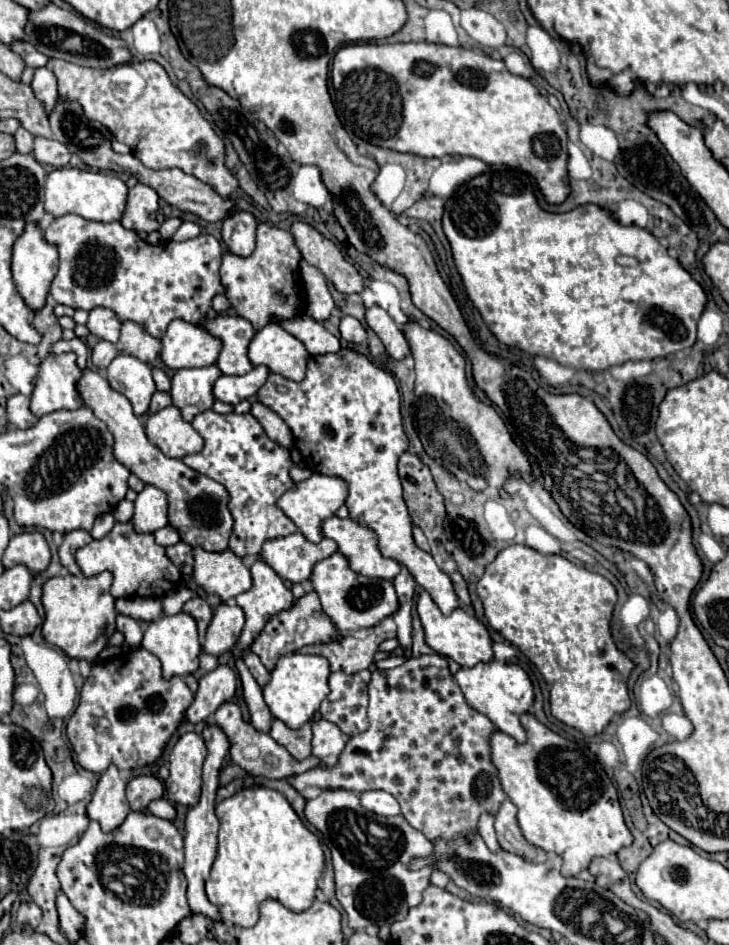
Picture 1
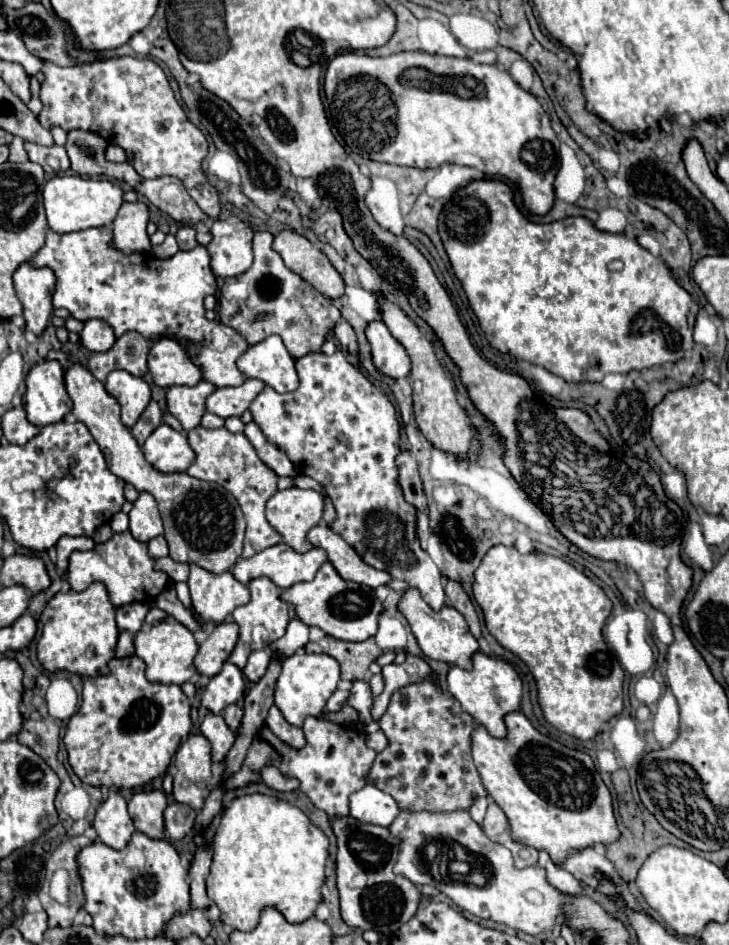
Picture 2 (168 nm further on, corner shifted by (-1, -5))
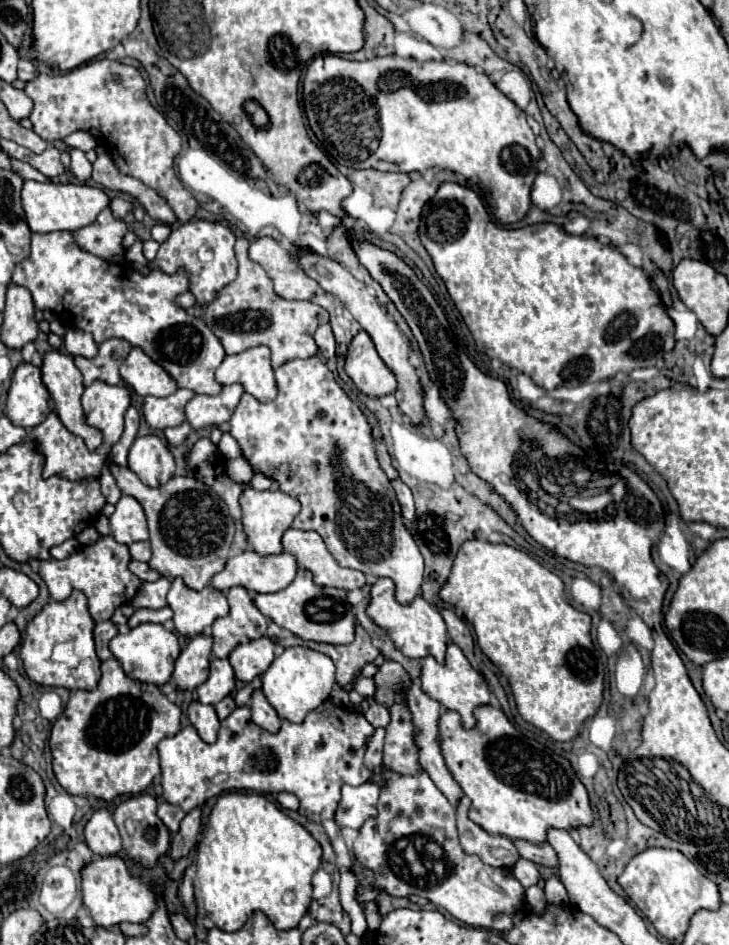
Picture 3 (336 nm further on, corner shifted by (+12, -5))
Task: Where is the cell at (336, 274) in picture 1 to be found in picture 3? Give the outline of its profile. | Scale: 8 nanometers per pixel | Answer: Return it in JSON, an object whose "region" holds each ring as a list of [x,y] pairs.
{"region":[[[257,238],[249,246],[249,258],[267,270],[275,294],[287,300],[311,300],[319,284],[309,278],[293,260],[293,254],[281,248],[273,238]]]}

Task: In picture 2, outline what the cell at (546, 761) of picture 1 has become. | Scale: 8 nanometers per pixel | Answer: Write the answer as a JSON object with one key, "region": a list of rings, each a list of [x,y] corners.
{"region":[[[510,712],[506,718],[508,736],[492,738],[484,726],[478,726],[472,734],[472,758],[480,772],[482,784],[490,798],[506,812],[512,828],[512,838],[524,846],[534,846],[536,850],[546,850],[556,866],[562,866],[568,854],[576,850],[590,848],[594,844],[612,844],[620,838],[616,816],[612,808],[612,794],[600,774],[596,772],[594,760],[580,752],[562,746],[560,742],[540,734],[522,712]]]}

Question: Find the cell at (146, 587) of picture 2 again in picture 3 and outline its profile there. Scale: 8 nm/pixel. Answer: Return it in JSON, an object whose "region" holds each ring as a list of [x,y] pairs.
{"region":[[[103,536],[91,546],[83,546],[77,552],[73,552],[65,560],[43,560],[39,566],[39,576],[45,580],[51,598],[57,602],[63,602],[71,590],[81,590],[89,600],[89,614],[95,622],[111,620],[111,614],[123,604],[131,602],[135,592],[141,586],[141,580],[135,578],[135,574],[129,572],[129,548],[125,544],[119,544],[113,540],[113,536]]]}

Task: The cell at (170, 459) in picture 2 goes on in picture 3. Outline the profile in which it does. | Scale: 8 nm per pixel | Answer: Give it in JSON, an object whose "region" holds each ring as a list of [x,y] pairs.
{"region":[[[159,436],[135,438],[129,450],[129,468],[139,476],[139,480],[151,488],[161,486],[173,476],[175,460],[165,442]]]}

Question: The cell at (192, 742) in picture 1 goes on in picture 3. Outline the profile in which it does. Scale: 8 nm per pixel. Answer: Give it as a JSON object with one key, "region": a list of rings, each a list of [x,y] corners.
{"region":[[[327,700],[311,710],[303,724],[283,720],[281,730],[271,734],[251,720],[247,706],[239,706],[221,722],[215,744],[205,744],[189,724],[177,736],[159,744],[163,798],[189,812],[227,790],[291,792],[299,798],[299,814],[307,820],[319,824],[335,816],[339,826],[359,830],[367,818],[377,814],[379,786],[369,780],[371,774],[363,764],[367,738],[375,734],[375,728],[361,712],[355,710],[353,714],[341,708]]]}

